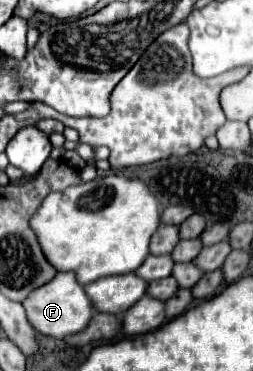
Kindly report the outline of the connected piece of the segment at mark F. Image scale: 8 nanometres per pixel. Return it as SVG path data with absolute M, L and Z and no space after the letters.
M72 271L58 273L52 283L46 283L46 287L40 287L40 291L32 291L32 295L28 295L22 305L28 311L28 321L34 325L34 329L54 339L64 339L68 335L84 331L96 313L90 297L86 295L84 287L76 281L76 273Z

